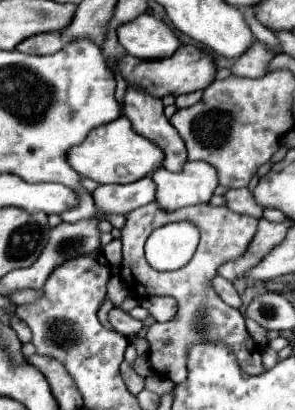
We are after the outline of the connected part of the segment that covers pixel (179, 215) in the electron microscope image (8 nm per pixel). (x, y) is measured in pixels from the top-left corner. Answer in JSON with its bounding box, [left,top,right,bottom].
[119,202,263,384]

